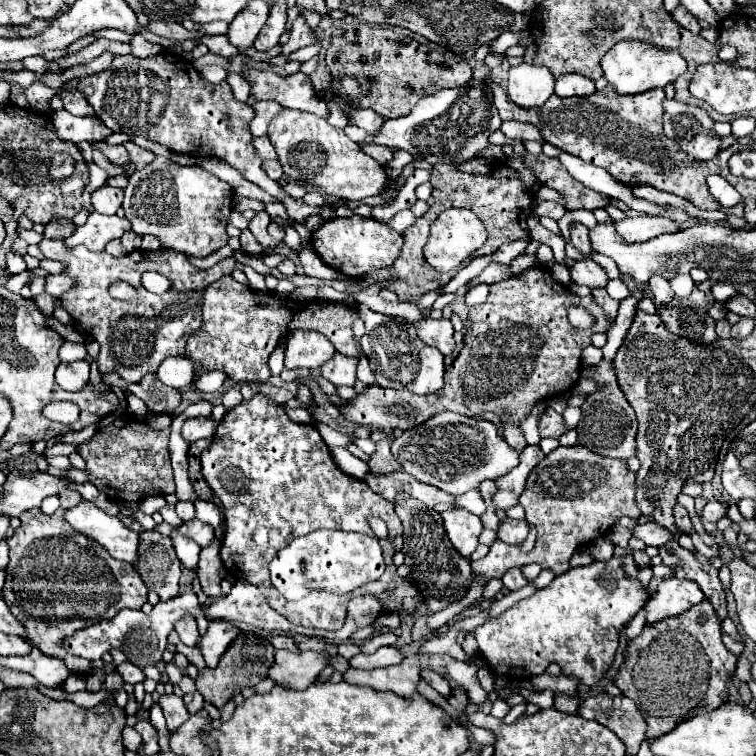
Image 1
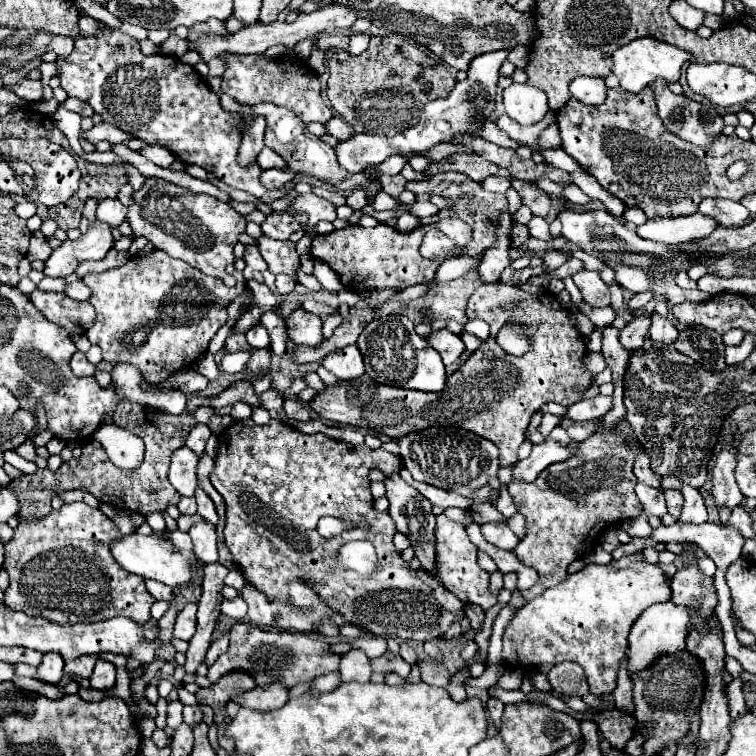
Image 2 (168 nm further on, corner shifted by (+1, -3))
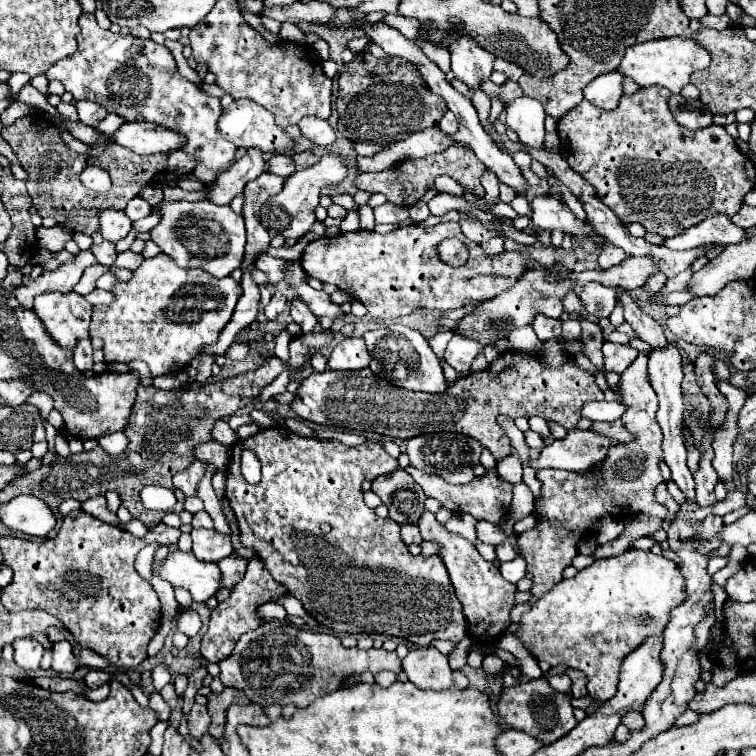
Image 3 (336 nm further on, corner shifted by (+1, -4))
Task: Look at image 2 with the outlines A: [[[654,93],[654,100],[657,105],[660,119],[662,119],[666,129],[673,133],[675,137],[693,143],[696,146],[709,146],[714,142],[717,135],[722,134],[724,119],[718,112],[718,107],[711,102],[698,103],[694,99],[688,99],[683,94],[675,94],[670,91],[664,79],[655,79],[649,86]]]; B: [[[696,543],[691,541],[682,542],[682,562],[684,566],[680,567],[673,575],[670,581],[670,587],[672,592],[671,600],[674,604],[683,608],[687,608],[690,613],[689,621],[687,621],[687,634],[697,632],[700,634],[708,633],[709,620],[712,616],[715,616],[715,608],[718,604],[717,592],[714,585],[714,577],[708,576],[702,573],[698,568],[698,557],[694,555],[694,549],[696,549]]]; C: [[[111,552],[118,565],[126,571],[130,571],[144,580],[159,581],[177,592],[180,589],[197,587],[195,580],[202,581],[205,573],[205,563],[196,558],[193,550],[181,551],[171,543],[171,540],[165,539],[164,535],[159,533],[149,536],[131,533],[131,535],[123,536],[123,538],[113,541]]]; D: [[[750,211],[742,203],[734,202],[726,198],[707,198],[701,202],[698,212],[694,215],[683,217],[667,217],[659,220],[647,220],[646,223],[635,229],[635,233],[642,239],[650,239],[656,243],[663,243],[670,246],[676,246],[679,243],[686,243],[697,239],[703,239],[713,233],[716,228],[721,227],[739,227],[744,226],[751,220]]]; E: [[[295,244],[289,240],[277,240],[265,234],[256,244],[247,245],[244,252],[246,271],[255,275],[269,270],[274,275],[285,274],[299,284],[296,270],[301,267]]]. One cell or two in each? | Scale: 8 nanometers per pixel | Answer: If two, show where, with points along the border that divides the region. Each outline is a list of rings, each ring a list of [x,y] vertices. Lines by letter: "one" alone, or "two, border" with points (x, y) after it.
A: one
B: one
C: one
D: two, border (698, 212), (710, 216), (718, 226)
E: two, border (256, 243), (257, 249), (267, 264), (268, 269)

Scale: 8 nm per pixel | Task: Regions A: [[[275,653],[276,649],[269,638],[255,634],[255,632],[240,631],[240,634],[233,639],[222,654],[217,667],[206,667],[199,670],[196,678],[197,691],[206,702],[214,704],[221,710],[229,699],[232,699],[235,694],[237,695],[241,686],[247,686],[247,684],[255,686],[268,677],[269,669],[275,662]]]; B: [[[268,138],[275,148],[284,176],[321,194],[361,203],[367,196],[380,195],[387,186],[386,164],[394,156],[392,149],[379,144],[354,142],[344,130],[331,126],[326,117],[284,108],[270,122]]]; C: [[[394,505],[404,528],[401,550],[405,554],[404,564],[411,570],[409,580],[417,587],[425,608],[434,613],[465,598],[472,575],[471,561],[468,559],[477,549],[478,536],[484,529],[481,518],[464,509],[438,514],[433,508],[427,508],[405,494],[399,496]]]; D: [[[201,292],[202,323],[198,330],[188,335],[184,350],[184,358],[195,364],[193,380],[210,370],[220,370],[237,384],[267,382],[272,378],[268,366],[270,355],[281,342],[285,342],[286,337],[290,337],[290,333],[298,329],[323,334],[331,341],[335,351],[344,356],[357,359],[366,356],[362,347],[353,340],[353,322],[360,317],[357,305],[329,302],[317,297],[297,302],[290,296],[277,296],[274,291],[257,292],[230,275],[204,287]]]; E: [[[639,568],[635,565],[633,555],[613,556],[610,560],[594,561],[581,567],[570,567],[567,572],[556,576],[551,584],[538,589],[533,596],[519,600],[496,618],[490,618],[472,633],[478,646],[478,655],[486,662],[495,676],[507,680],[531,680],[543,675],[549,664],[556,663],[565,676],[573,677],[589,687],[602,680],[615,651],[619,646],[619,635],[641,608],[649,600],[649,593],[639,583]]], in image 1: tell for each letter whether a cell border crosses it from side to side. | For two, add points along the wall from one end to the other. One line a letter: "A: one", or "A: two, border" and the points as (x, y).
A: one
B: two, border (360, 144), (359, 146), (367, 154), (385, 166)
C: two, border (440, 514), (447, 537), (452, 545), (467, 559)
D: one
E: one

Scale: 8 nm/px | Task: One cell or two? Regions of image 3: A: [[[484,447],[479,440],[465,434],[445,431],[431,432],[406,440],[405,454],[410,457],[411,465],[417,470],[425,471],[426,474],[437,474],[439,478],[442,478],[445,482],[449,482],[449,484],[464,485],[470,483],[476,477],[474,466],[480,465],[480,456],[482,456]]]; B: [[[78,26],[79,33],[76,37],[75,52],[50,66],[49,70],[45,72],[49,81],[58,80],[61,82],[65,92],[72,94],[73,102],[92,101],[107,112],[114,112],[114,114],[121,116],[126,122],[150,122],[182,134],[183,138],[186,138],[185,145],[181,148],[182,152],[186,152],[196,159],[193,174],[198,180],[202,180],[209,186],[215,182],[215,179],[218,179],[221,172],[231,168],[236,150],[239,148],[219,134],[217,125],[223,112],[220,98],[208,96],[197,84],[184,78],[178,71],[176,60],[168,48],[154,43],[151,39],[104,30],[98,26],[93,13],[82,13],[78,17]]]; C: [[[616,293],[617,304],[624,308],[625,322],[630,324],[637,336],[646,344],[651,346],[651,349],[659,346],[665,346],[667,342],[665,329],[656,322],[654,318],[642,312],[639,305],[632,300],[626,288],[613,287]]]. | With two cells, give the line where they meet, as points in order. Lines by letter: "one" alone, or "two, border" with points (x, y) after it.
A: one
B: one
C: one

